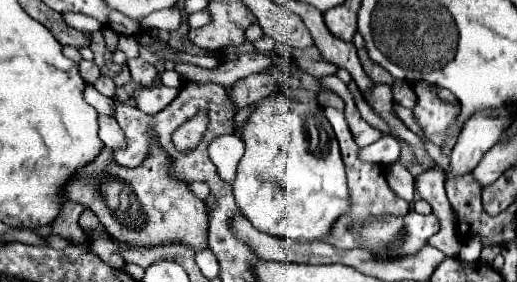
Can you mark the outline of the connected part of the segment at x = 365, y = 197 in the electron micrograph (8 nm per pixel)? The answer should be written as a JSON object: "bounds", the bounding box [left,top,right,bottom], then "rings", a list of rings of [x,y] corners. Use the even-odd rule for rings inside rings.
{"bounds":[323,107,409,249],"rings":[[[327,107],[325,109],[325,117],[329,119],[335,135],[337,135],[341,157],[343,157],[343,163],[345,163],[345,169],[347,169],[347,185],[349,185],[349,193],[351,193],[351,213],[347,213],[347,217],[339,217],[339,221],[335,223],[335,229],[331,229],[331,237],[323,237],[323,241],[329,243],[329,245],[335,245],[339,249],[355,249],[357,247],[357,239],[349,233],[351,225],[355,225],[355,223],[359,225],[359,223],[363,223],[371,215],[375,215],[375,217],[381,217],[381,215],[403,215],[403,213],[409,211],[409,203],[399,199],[391,191],[391,187],[385,181],[385,173],[383,173],[381,165],[359,161],[359,157],[357,157],[359,147],[355,145],[353,135],[347,129],[345,115],[341,111],[337,111],[337,109]]]}

